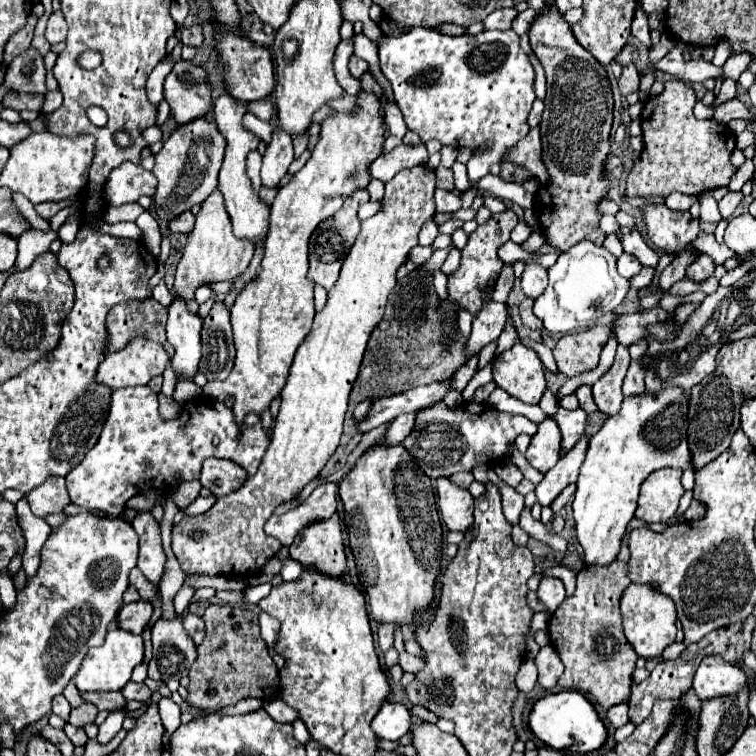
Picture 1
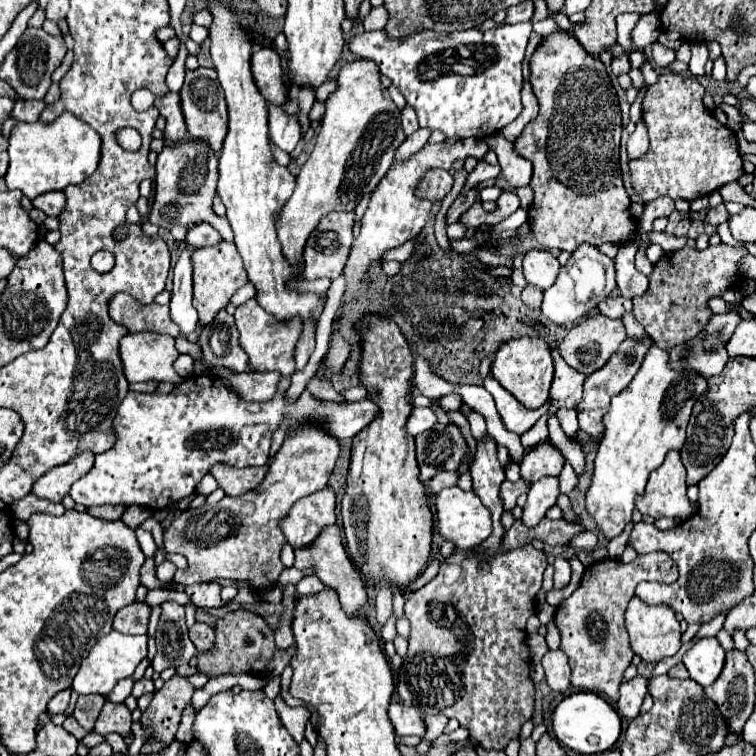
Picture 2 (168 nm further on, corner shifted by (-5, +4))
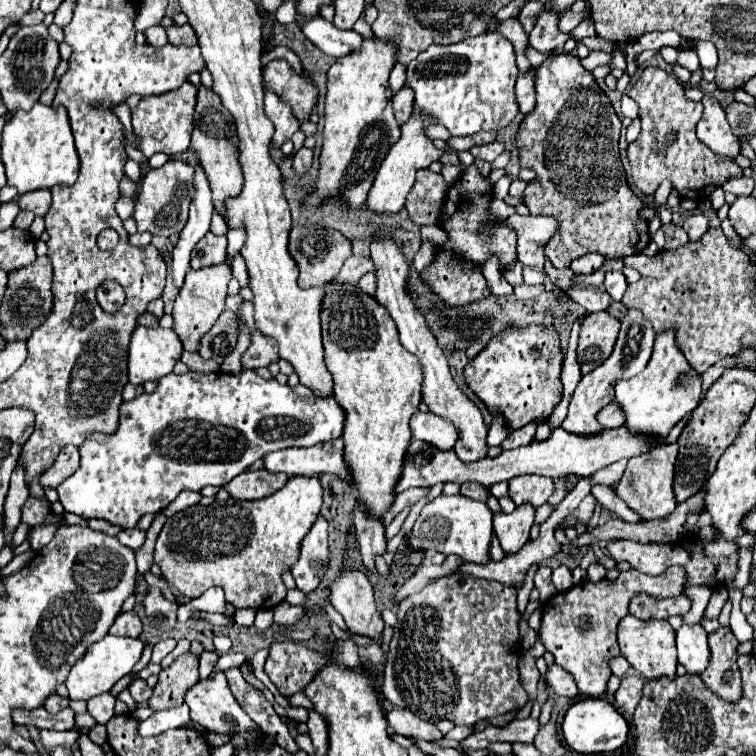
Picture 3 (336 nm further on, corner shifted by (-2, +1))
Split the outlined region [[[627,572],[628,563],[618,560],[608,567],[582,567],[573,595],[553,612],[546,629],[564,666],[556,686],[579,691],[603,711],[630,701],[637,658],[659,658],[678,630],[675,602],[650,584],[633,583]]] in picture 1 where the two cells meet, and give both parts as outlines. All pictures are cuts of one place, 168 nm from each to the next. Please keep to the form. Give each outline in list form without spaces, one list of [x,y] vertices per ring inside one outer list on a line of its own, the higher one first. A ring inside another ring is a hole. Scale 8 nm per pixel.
[[[613,561],[608,567],[584,566],[577,572],[577,588],[573,595],[566,597],[557,611],[553,612],[548,623],[549,641],[563,662],[564,673],[561,674],[556,686],[563,690],[579,691],[589,697],[591,702],[608,711],[618,703],[628,703],[632,692],[633,673],[636,671],[637,652],[632,649],[629,640],[622,630],[620,599],[623,591],[632,583],[627,576],[628,563]]]
[[[631,583],[623,591],[620,599],[620,613],[622,615],[622,630],[629,640],[632,649],[639,657],[648,659],[659,658],[667,645],[675,642],[678,614],[675,602],[662,591],[653,589],[650,584]]]

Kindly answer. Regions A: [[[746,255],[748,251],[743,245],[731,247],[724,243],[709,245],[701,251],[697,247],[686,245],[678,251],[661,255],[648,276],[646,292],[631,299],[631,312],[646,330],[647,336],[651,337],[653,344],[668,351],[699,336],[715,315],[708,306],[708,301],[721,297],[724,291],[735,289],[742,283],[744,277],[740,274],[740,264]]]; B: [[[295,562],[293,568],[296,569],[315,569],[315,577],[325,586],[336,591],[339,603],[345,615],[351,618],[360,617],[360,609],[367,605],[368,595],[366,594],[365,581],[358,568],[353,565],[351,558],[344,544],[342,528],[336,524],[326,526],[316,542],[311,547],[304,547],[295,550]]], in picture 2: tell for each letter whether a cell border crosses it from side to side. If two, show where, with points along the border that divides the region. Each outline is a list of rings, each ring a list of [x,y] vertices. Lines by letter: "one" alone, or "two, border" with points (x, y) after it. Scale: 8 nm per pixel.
A: one
B: one

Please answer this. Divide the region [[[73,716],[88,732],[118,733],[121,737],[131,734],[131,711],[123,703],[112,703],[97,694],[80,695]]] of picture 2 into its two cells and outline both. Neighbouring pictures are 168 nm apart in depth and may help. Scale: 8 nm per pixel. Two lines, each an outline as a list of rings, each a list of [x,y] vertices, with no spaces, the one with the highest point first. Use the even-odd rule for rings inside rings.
[[[80,695],[75,704],[73,716],[81,727],[88,732],[94,731],[99,713],[102,710],[106,698],[103,695]]]
[[[106,700],[99,713],[94,732],[118,733],[125,738],[131,734],[132,722],[131,711],[124,702],[112,703]]]

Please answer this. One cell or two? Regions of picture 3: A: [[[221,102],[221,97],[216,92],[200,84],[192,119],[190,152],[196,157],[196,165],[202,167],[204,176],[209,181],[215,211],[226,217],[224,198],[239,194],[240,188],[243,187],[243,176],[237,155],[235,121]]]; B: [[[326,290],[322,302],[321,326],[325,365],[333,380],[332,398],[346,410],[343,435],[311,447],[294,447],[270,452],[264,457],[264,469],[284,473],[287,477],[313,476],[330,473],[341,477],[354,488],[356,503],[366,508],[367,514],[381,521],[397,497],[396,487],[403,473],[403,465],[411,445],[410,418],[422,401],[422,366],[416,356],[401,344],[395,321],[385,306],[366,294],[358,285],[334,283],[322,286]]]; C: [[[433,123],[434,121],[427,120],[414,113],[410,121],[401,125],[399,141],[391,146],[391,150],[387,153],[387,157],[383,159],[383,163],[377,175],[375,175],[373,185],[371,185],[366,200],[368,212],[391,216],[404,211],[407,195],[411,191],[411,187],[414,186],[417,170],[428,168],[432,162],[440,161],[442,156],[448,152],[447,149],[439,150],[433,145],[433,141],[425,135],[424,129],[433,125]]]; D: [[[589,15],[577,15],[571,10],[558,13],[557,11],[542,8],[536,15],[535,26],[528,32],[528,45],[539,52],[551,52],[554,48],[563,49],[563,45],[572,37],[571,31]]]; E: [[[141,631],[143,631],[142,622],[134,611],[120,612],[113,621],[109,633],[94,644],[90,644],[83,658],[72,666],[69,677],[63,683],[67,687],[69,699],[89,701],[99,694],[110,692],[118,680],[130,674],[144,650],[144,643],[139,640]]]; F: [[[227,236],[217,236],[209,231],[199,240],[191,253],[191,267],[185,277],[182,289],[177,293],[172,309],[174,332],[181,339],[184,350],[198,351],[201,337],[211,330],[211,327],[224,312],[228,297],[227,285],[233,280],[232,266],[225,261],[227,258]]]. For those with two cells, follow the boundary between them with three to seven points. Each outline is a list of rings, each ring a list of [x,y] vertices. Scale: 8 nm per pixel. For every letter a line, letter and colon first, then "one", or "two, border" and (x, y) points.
A: one
B: two, border (340, 437), (343, 443), (343, 460), (349, 472), (351, 485)
C: one
D: two, border (560, 13), (557, 28), (561, 32), (570, 33)
E: two, border (108, 633), (123, 636), (138, 638)
F: two, border (225, 262), (220, 261), (192, 269)

